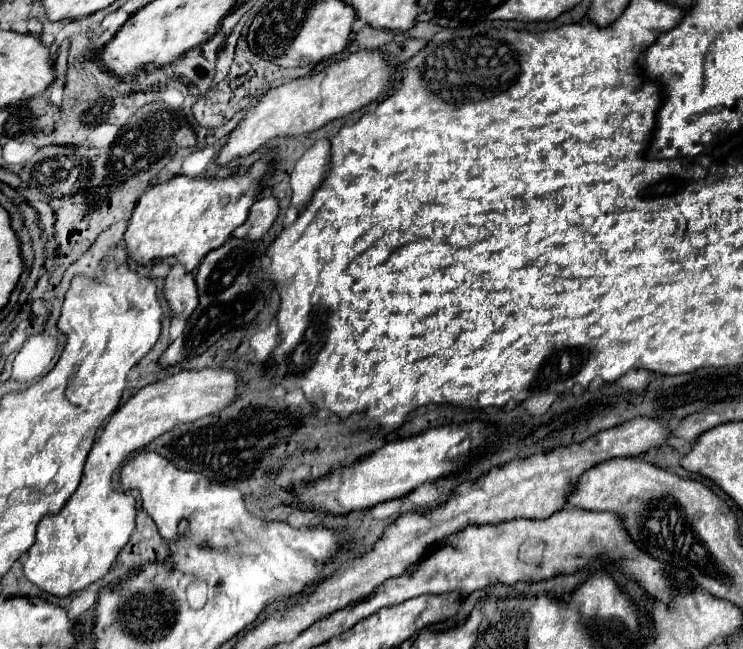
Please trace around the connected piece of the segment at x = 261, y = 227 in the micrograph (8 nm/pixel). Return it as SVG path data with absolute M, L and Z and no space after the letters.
M267 196L267 198L257 200L251 206L249 218L233 232L233 238L259 240L263 234L267 234L267 230L275 222L277 212L279 212L279 206L277 206L277 200L273 196Z

